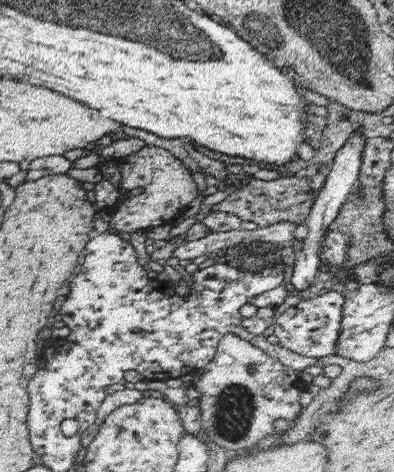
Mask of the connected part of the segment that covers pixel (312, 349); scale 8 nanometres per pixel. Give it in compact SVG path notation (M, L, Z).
M328 291L311 299L302 299L296 306L286 309L276 319L273 332L278 337L278 344L310 358L334 355L337 351L336 339L341 331L343 300L343 293Z

